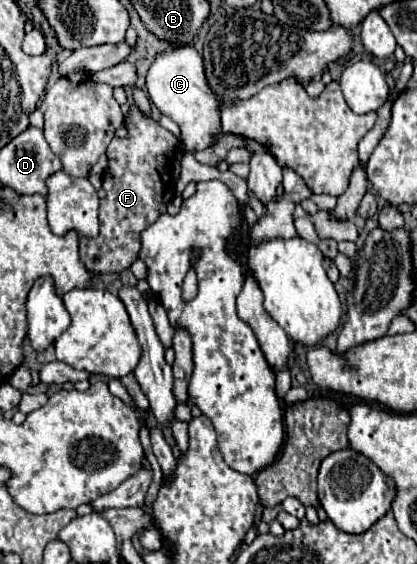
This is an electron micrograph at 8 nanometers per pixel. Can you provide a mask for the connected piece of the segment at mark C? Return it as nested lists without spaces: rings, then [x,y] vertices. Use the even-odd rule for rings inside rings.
[[[184,46],[184,48],[170,50],[166,54],[158,54],[148,70],[146,88],[148,88],[150,100],[154,102],[154,106],[164,116],[168,116],[170,120],[174,120],[178,124],[186,152],[206,150],[210,144],[220,140],[220,136],[222,136],[222,132],[220,132],[222,102],[214,94],[214,90],[208,86],[202,56],[192,46]]]

